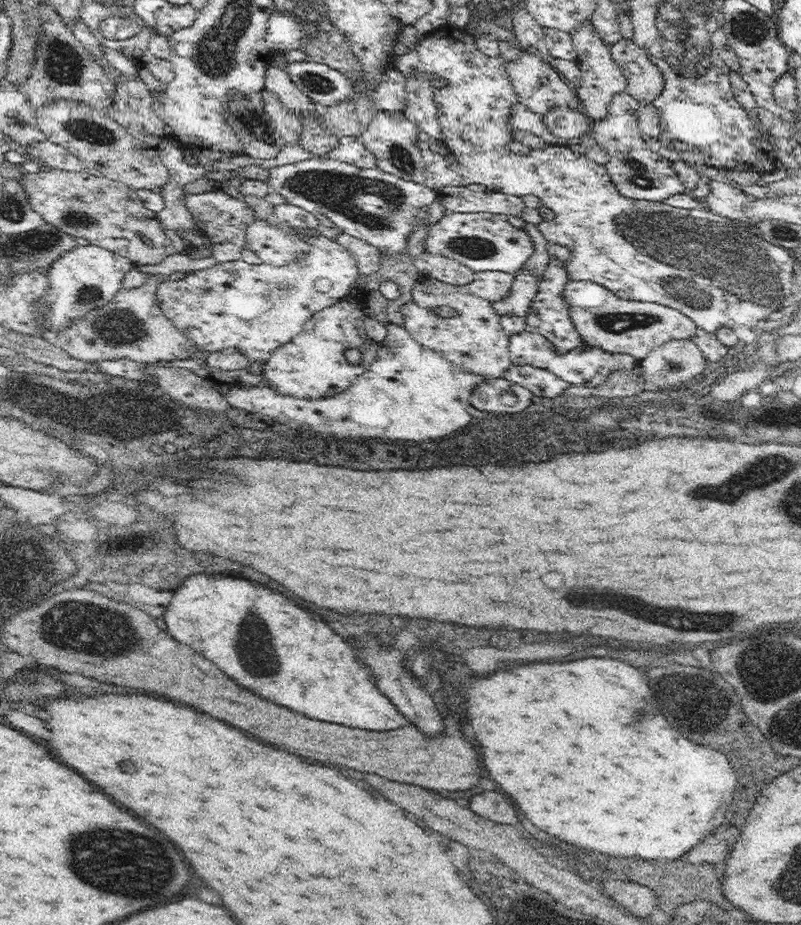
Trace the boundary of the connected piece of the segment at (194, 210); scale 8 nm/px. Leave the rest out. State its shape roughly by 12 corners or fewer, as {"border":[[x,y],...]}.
{"border":[[188,195],[217,262],[240,262],[258,218],[241,196]]}

